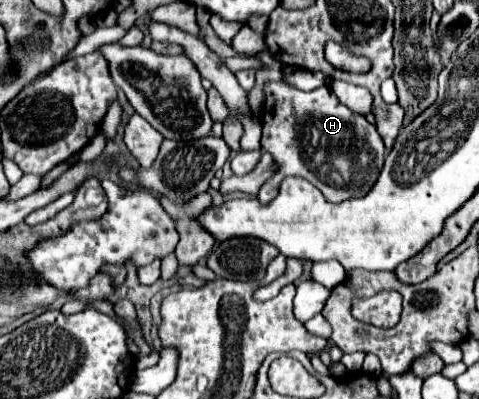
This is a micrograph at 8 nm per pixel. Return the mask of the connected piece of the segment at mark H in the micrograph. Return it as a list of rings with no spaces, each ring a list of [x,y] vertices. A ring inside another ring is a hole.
[[[282,80],[268,82],[264,84],[264,98],[262,148],[272,154],[276,172],[258,192],[258,200],[262,204],[274,200],[278,184],[286,176],[306,178],[326,196],[328,202],[344,202],[370,192],[386,156],[386,148],[376,132],[376,126],[372,126],[362,114],[344,106],[328,86],[304,92],[284,84]],[[300,142],[306,142],[306,146]],[[310,154],[314,156],[310,158]]]

